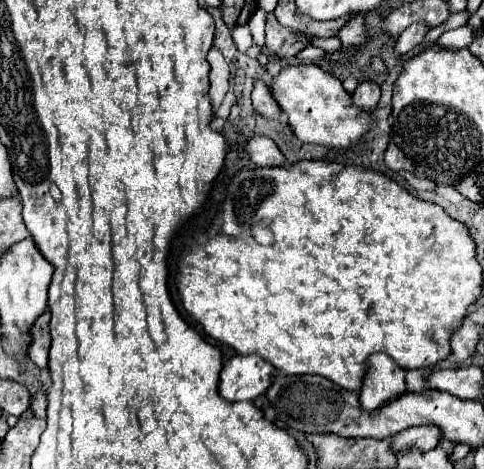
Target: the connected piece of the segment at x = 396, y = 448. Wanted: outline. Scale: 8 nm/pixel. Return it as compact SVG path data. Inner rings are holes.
M409 427L397 435L391 437L391 451L393 453L401 453L401 451L409 451L409 449L419 449L419 451L431 451L437 447L439 443L439 429L437 427Z

